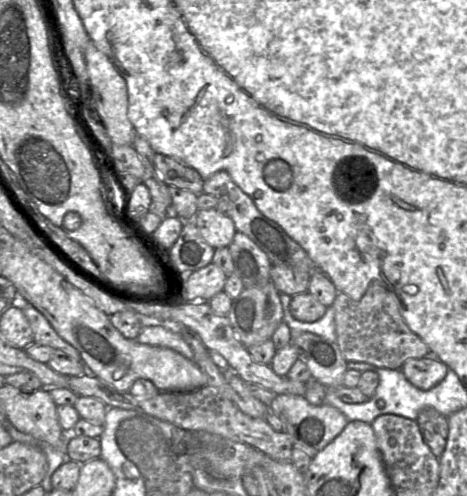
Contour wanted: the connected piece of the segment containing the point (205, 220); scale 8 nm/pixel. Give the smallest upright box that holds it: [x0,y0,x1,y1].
[193,208,237,249]

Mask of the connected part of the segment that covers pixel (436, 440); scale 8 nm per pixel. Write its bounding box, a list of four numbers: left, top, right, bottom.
[416,408,448,459]

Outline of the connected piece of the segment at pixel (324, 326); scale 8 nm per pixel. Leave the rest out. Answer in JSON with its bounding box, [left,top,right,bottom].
[280,293,336,342]

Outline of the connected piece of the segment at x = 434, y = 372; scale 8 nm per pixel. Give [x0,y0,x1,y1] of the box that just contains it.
[401,355,448,390]

